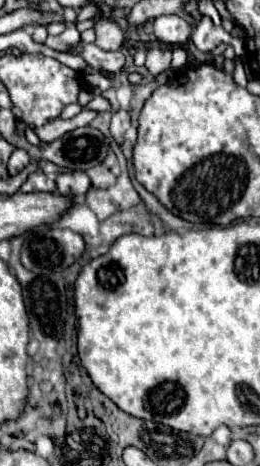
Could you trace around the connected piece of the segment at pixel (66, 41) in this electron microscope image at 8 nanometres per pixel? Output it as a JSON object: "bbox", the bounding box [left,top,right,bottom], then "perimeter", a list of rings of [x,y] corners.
{"bbox":[45,25,81,51],"perimeter":[[[67,25],[67,29],[65,29],[61,35],[57,35],[57,37],[49,35],[47,41],[45,41],[45,45],[47,45],[49,49],[55,49],[55,51],[65,51],[65,49],[77,45],[79,39],[81,39],[81,37],[79,37],[77,27],[75,27],[75,25]]]}

